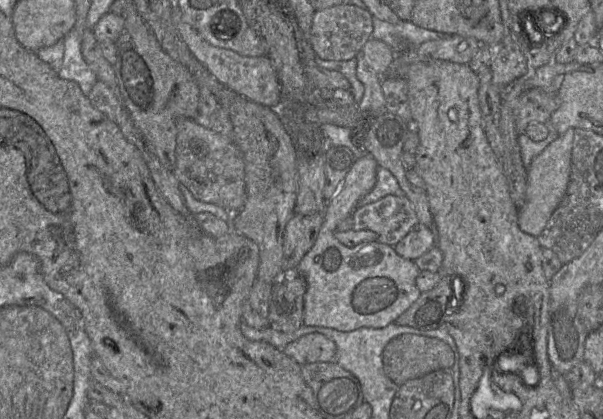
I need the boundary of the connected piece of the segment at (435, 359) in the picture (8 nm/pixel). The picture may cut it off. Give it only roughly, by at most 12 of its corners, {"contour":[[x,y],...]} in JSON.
{"contour":[[425,333],[390,340],[383,369],[396,385],[450,369],[449,345]]}

